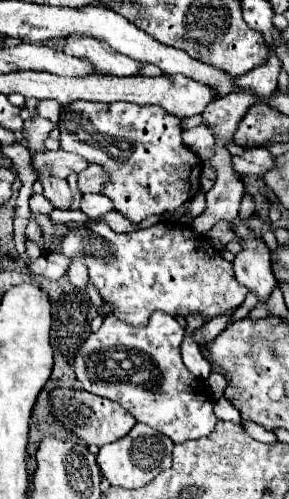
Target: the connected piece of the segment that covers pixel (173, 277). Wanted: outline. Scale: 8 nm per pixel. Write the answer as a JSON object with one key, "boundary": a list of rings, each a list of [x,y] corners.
{"boundary":[[[31,213],[25,237],[37,243],[45,255],[59,253],[71,261],[83,259],[91,283],[111,305],[111,313],[131,327],[147,325],[153,311],[181,317],[199,313],[207,323],[237,309],[247,295],[247,289],[235,279],[233,263],[185,223],[155,223],[121,235],[105,221],[71,231],[63,223],[51,223],[49,215]]]}

